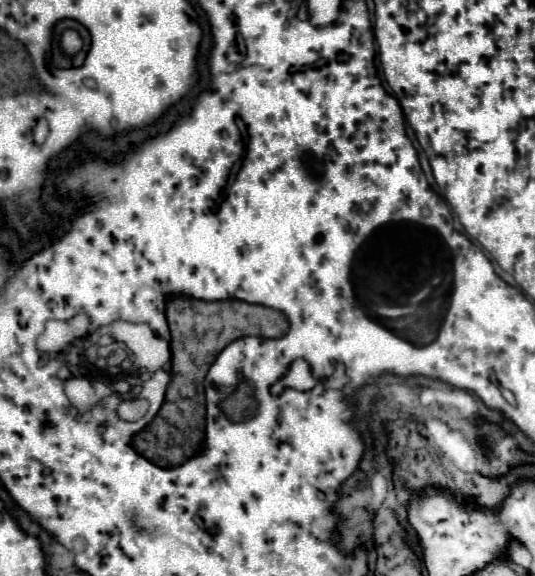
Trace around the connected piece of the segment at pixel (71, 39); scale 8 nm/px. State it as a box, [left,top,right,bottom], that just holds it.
[61,29,83,57]

